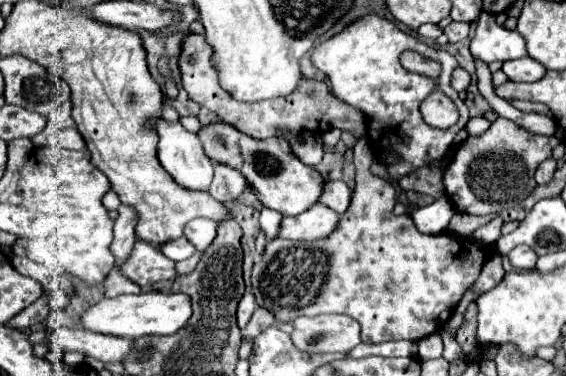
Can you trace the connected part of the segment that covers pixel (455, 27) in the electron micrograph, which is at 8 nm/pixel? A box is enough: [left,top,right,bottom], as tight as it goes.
[444,23,470,43]

